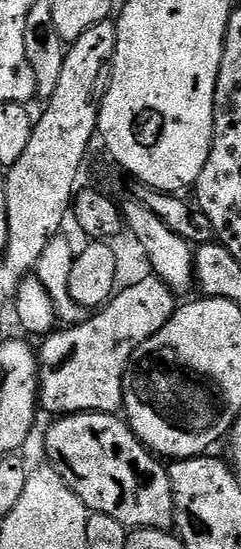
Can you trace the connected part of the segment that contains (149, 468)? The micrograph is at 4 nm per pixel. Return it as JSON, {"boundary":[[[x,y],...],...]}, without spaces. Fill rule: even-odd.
{"boundary":[[[68,414],[59,417],[46,430],[46,454],[49,465],[60,472],[60,476],[80,496],[80,500],[86,505],[87,511],[104,516],[112,516],[112,520],[120,520],[130,530],[170,530],[174,526],[174,493],[170,483],[170,471],[155,455],[146,449],[140,439],[130,431],[129,425],[118,414]]]}

